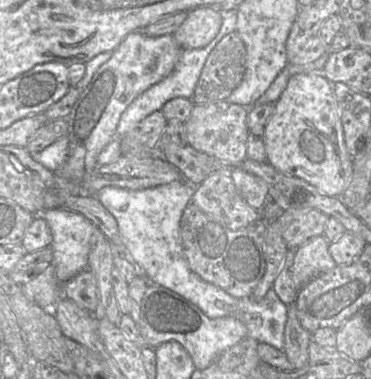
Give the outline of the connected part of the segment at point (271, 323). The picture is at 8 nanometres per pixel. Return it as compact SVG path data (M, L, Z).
M170 182L141 190L107 186L94 197L116 219L123 248L150 283L176 292L198 306L211 319L234 317L240 320L247 328L247 338L283 350L290 304L283 304L272 289L260 300L252 296L235 298L190 269L183 251L180 220L191 202L193 192L193 186L189 183Z

